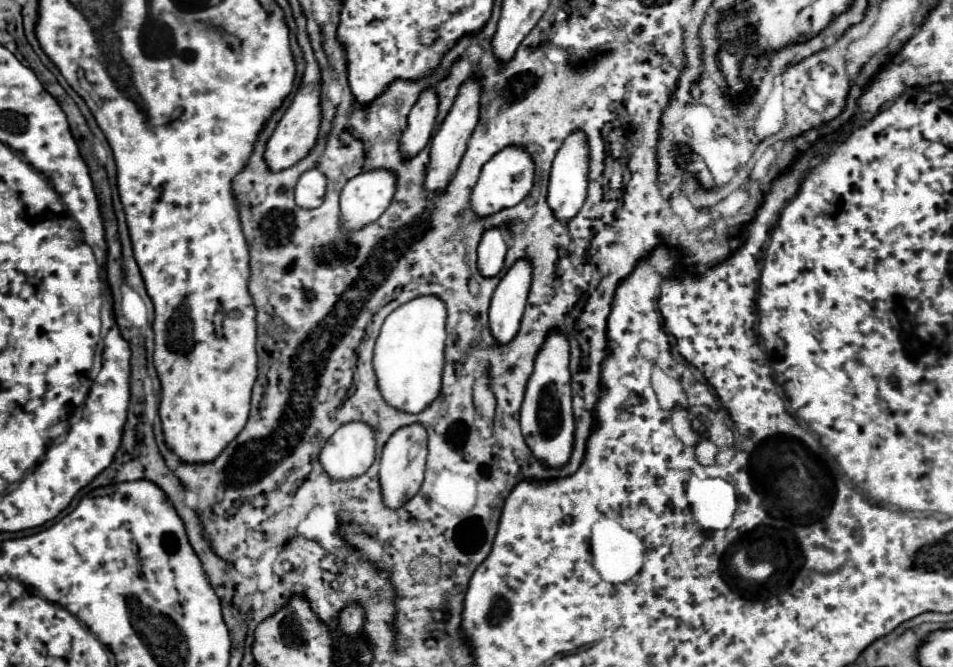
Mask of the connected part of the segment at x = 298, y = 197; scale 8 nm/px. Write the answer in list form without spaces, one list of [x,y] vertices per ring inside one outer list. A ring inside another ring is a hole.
[[[311,168],[299,178],[295,186],[295,202],[301,208],[317,208],[319,204],[323,204],[325,190],[327,190],[327,176],[323,176],[319,168]]]

